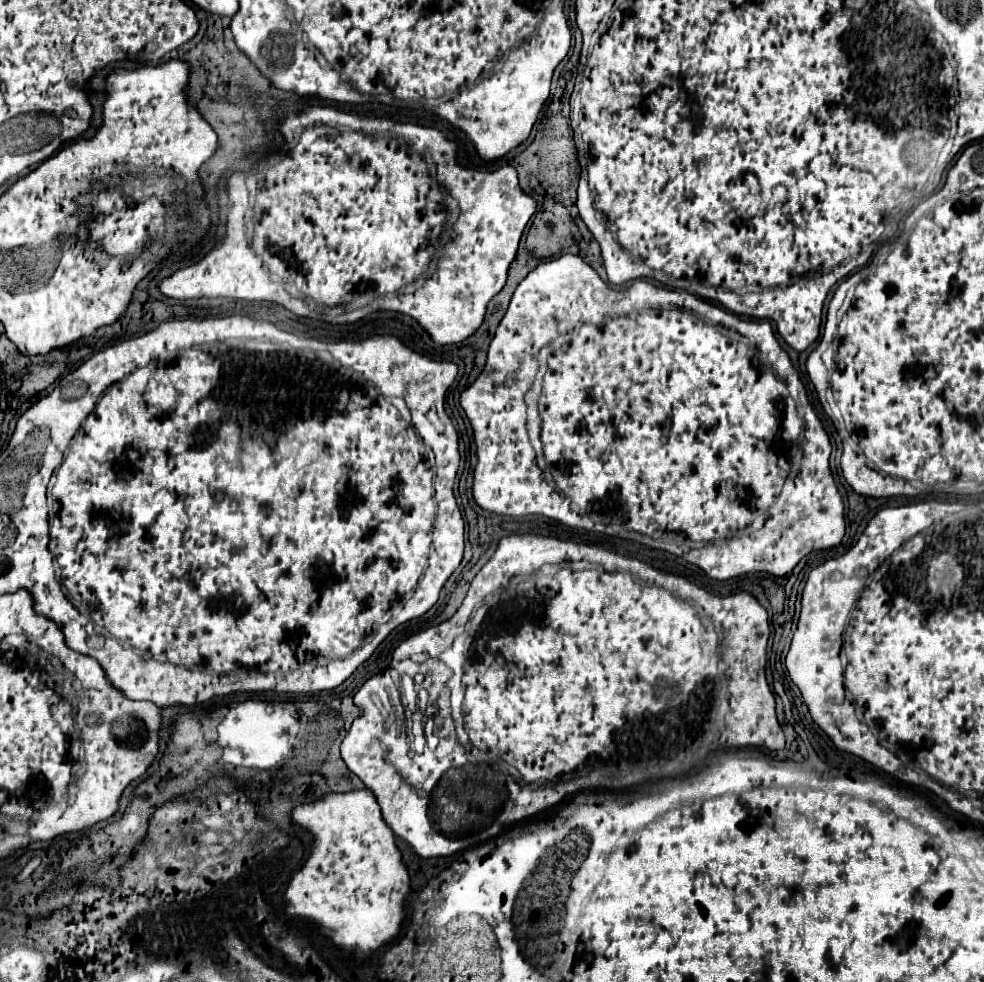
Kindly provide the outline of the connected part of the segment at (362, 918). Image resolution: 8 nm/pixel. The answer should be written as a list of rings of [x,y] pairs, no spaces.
[[[353,790],[353,792],[347,792],[347,794],[325,794],[321,800],[315,800],[313,804],[303,804],[303,806],[297,806],[291,814],[293,822],[307,828],[313,836],[315,836],[315,844],[313,844],[313,852],[309,856],[309,860],[305,862],[305,866],[293,876],[293,880],[289,882],[289,890],[285,892],[285,902],[287,902],[287,914],[289,916],[303,916],[303,918],[311,918],[315,924],[323,926],[325,932],[329,932],[331,940],[349,956],[353,956],[355,960],[365,960],[369,958],[379,946],[383,946],[385,942],[389,942],[391,938],[395,938],[401,930],[401,922],[403,922],[403,900],[405,896],[409,894],[409,874],[407,874],[407,868],[403,866],[401,862],[401,852],[397,850],[395,846],[395,838],[393,838],[393,832],[391,828],[385,824],[383,816],[381,816],[381,810],[379,810],[379,804],[375,802],[375,796],[369,792],[369,790]]]

